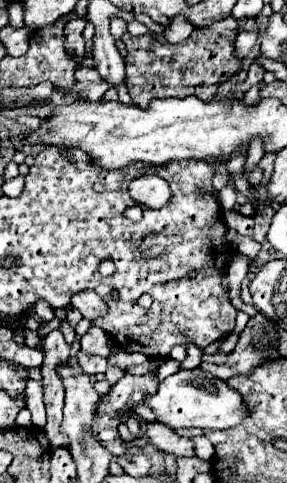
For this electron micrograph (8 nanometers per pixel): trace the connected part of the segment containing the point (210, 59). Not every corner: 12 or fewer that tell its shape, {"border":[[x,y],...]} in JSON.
{"border":[[239,23],[195,29],[179,45],[123,35],[135,105],[213,99],[233,77]]}

